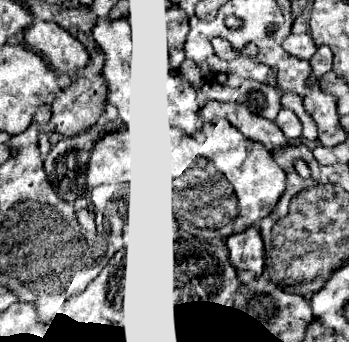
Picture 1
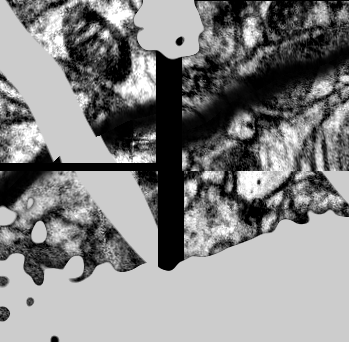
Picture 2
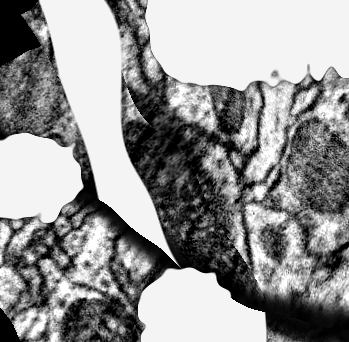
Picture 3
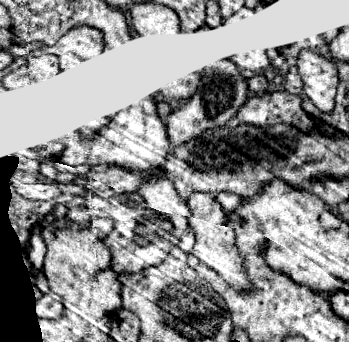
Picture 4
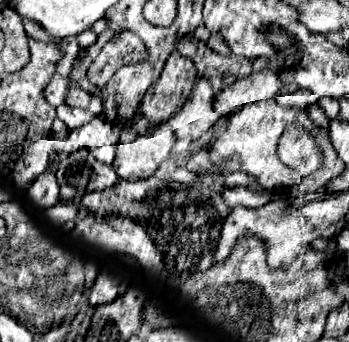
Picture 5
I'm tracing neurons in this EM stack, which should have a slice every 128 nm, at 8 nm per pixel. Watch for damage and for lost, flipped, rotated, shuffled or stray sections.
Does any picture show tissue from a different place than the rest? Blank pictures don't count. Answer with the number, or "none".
none

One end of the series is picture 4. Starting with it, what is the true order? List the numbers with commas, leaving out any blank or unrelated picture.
4, 3, 2, 5, 1

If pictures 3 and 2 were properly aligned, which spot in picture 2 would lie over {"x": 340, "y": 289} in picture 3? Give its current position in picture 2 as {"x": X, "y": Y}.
{"x": 124, "y": 255}

